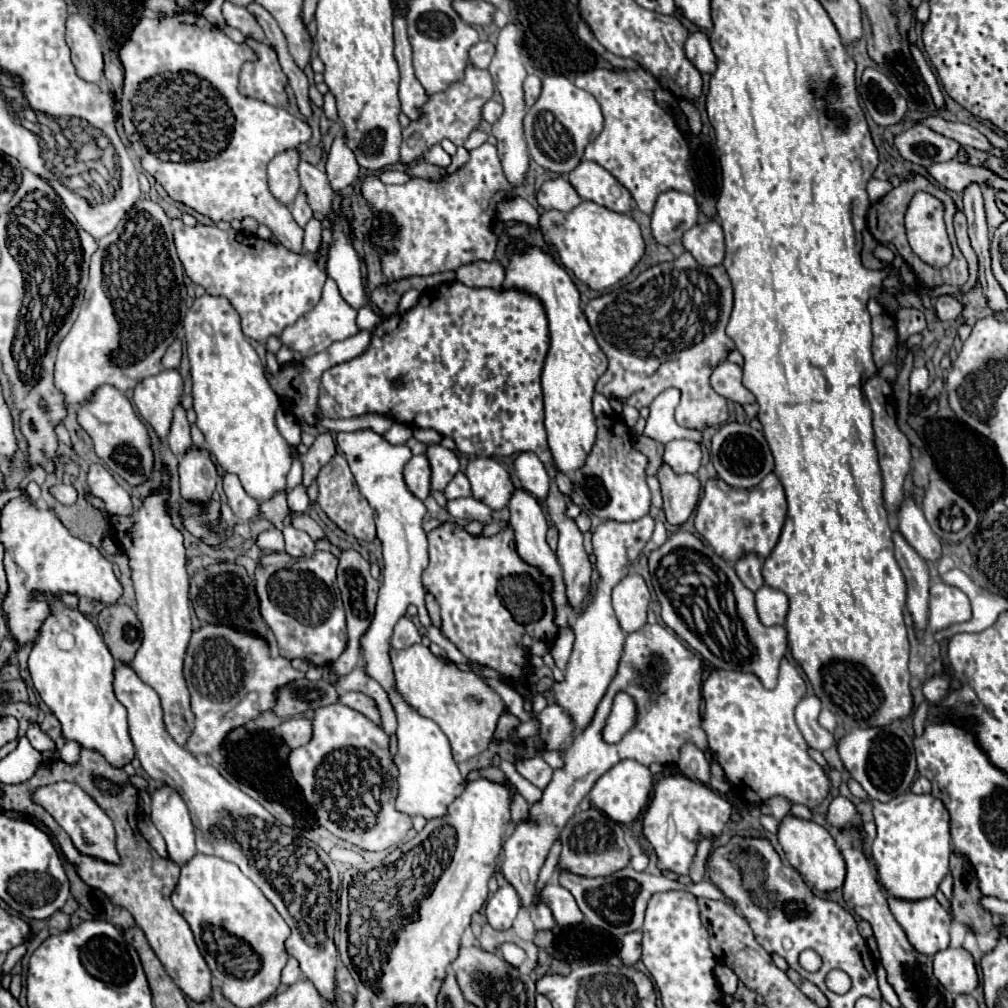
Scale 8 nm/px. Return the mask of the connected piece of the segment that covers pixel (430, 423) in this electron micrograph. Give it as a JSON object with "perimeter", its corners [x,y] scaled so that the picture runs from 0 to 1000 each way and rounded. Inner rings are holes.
{"perimeter":[[[454,279],[423,287],[409,307],[387,313],[373,322],[367,344],[359,352],[331,362],[319,372],[317,408],[327,416],[377,410],[405,424],[433,426],[437,432],[448,434],[454,447],[474,453],[504,453],[520,447],[532,449],[540,459],[548,479],[542,501],[546,517],[556,529],[552,551],[558,561],[563,596],[571,606],[575,606],[577,596],[583,592],[587,582],[587,563],[577,541],[577,529],[571,517],[562,511],[562,495],[552,481],[552,461],[542,438],[536,370],[544,350],[546,330],[540,303],[536,297],[530,297],[530,293],[514,287],[474,287]],[[393,376],[399,378],[399,384],[389,382]]]}

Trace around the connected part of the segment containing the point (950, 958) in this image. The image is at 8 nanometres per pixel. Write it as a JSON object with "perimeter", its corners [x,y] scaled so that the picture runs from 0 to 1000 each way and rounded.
{"perimeter":[[[937,941],[927,947],[927,967],[942,985],[964,985],[970,979],[966,949],[958,941]]]}

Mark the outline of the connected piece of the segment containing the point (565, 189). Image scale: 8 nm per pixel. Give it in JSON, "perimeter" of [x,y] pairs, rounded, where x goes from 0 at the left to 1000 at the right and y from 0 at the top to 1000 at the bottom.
{"perimeter":[[[562,176],[544,178],[538,182],[534,189],[534,201],[538,207],[556,207],[556,209],[567,209],[577,195],[573,189],[565,184]]]}

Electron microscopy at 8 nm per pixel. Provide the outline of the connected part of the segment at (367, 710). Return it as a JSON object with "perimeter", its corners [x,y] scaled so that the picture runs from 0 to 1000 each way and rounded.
{"perimeter":[[[339,688],[337,697],[361,707],[365,713],[369,713],[371,717],[377,719],[377,707],[373,703],[373,697],[367,691],[363,691],[361,688]]]}

